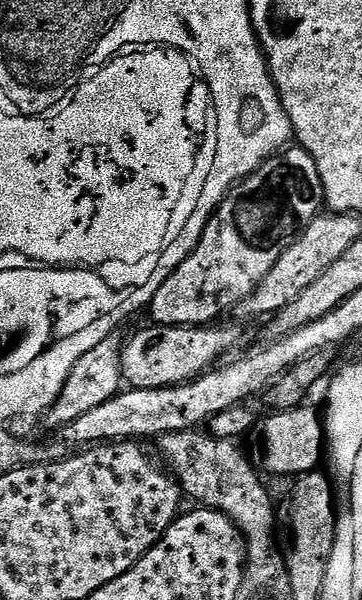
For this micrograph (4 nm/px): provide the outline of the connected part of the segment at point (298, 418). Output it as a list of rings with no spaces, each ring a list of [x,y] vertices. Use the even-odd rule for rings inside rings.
[[[301,404],[294,408],[265,413],[256,424],[255,433],[260,434],[260,446],[272,465],[272,470],[280,478],[295,479],[302,474],[319,471],[320,457],[326,454],[326,422],[314,407]]]

